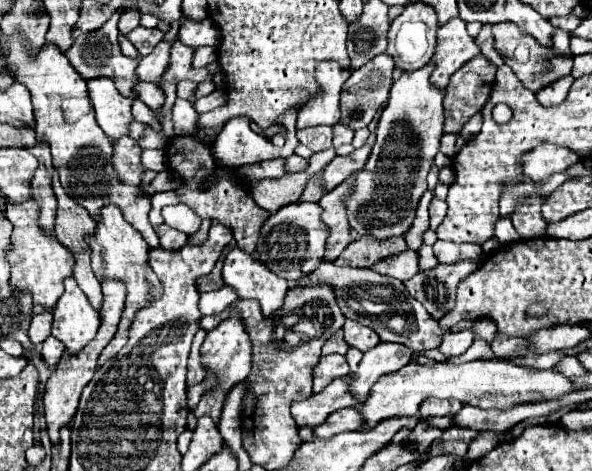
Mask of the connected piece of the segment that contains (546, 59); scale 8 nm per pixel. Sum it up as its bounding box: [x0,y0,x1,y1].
[492,22,572,90]

